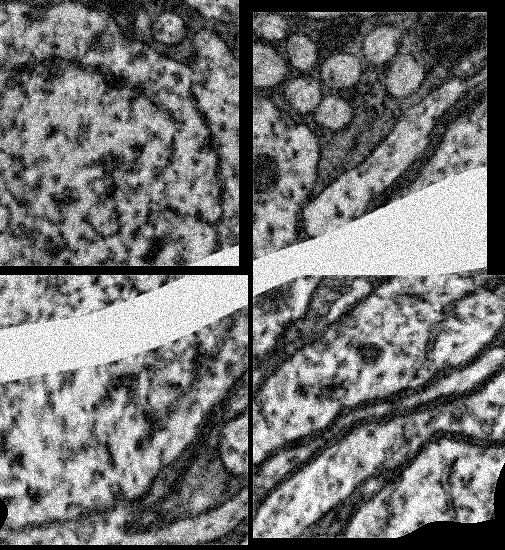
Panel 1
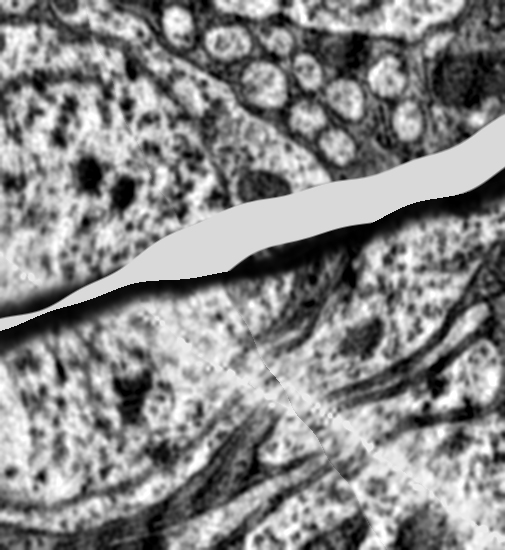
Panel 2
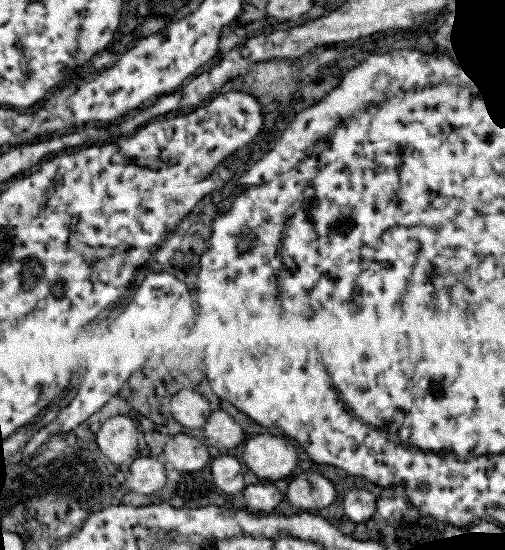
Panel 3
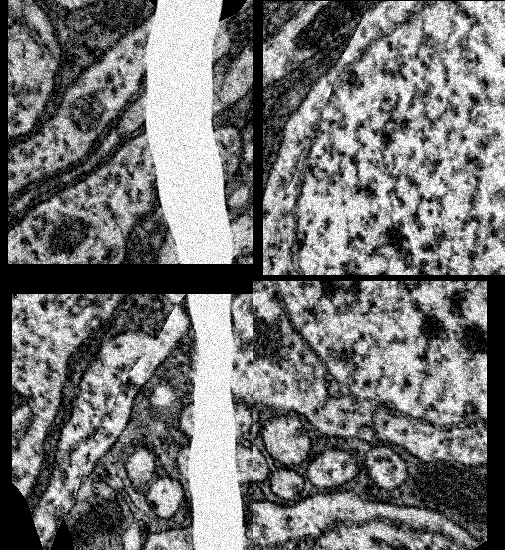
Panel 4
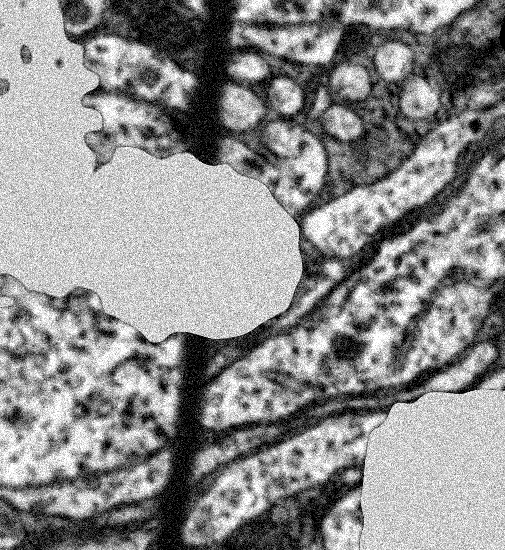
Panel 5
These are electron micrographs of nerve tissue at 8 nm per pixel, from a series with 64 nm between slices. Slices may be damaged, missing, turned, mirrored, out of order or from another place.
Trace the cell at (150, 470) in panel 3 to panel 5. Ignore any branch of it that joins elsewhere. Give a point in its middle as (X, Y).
(394, 60)

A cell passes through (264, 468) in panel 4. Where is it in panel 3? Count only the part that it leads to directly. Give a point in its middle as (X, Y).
(227, 473)

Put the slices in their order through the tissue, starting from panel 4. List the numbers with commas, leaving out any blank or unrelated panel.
4, 2, 5, 1, 3

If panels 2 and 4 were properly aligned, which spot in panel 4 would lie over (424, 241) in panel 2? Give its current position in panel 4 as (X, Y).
(30, 351)

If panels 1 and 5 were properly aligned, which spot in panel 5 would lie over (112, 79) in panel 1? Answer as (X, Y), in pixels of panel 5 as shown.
(163, 115)

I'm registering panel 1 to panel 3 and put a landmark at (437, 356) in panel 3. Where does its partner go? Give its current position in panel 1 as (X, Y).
(79, 165)

